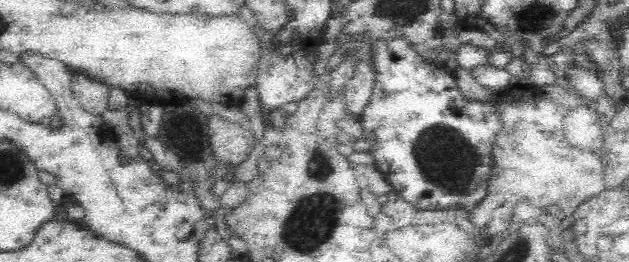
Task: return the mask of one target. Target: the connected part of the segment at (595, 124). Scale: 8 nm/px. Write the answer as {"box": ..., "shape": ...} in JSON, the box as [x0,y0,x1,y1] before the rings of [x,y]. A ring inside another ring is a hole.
{"box":[562,102,603,152],"shape":[[[576,102],[573,107],[576,109],[570,109],[566,117],[562,117],[566,139],[574,147],[600,152],[603,146],[602,124],[592,105]]]}

